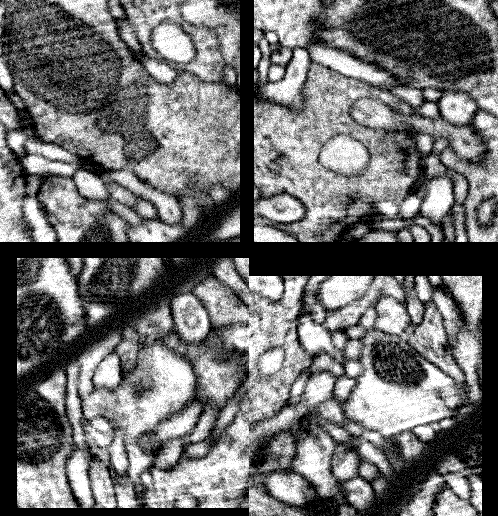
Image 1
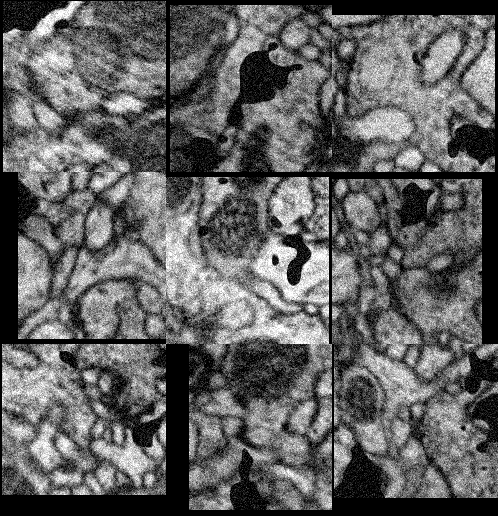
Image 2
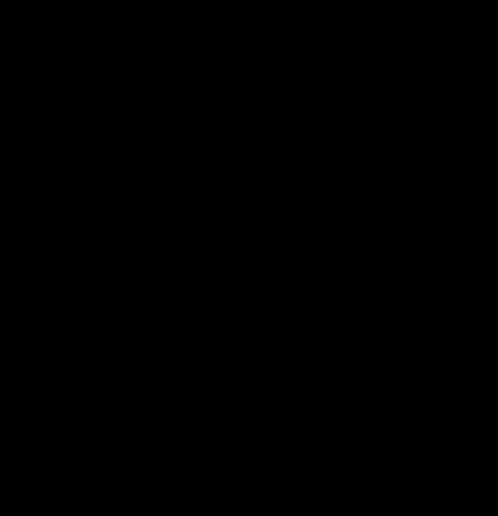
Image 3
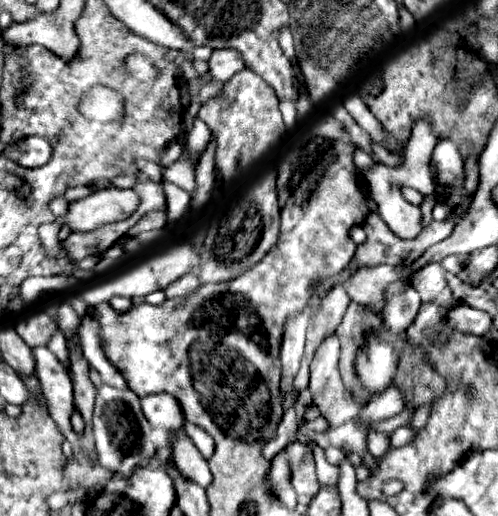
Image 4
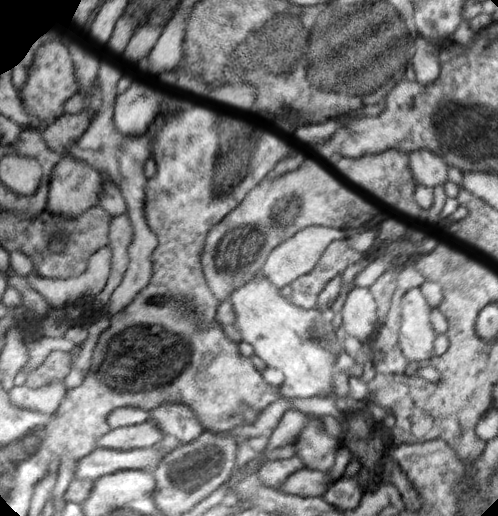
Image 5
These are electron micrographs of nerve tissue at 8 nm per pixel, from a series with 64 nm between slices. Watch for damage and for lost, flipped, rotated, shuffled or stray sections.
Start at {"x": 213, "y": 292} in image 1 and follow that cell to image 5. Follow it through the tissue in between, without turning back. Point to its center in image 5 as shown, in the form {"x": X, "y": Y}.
{"x": 60, "y": 134}

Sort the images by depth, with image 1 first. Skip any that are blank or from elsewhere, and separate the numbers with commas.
1, 4, 5, 2

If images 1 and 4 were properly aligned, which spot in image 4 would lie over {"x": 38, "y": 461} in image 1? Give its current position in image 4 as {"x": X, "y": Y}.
{"x": 249, "y": 448}

